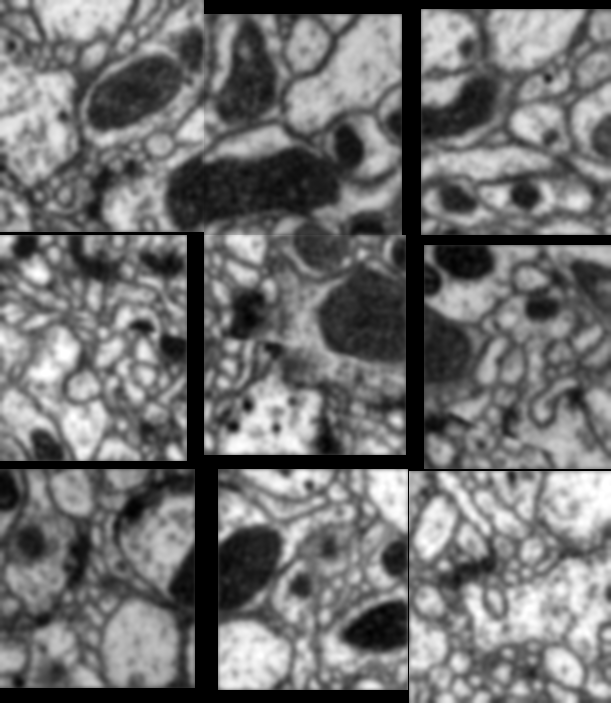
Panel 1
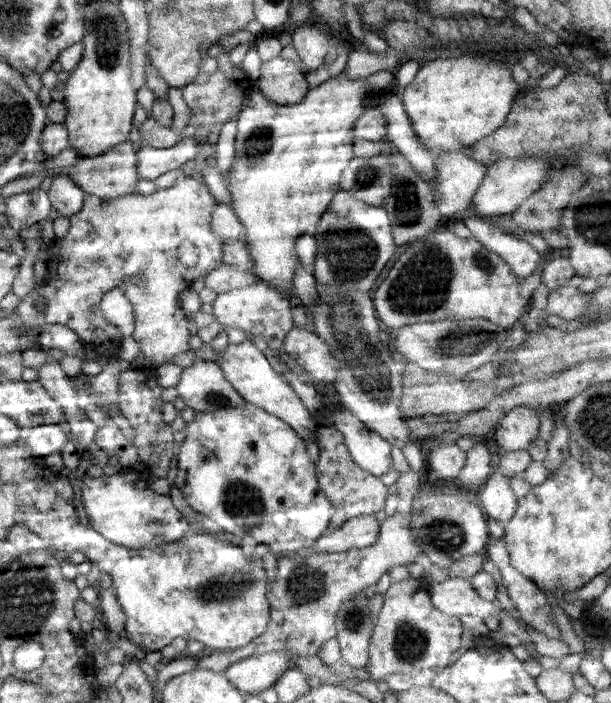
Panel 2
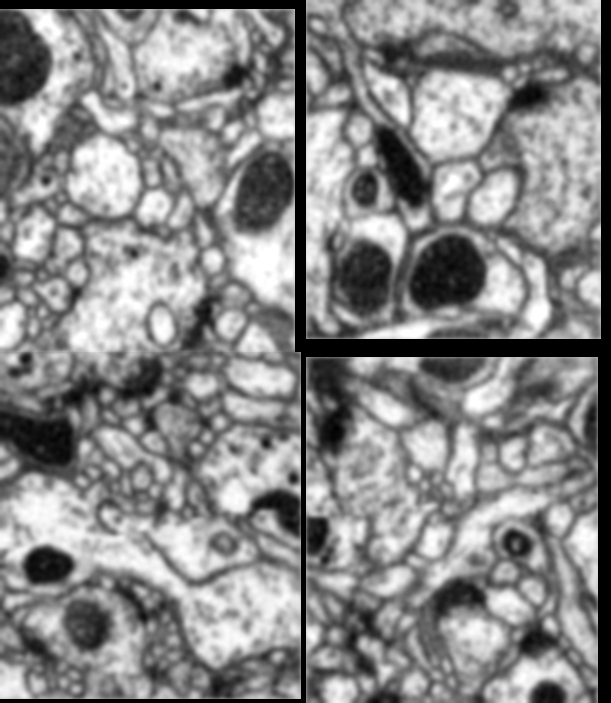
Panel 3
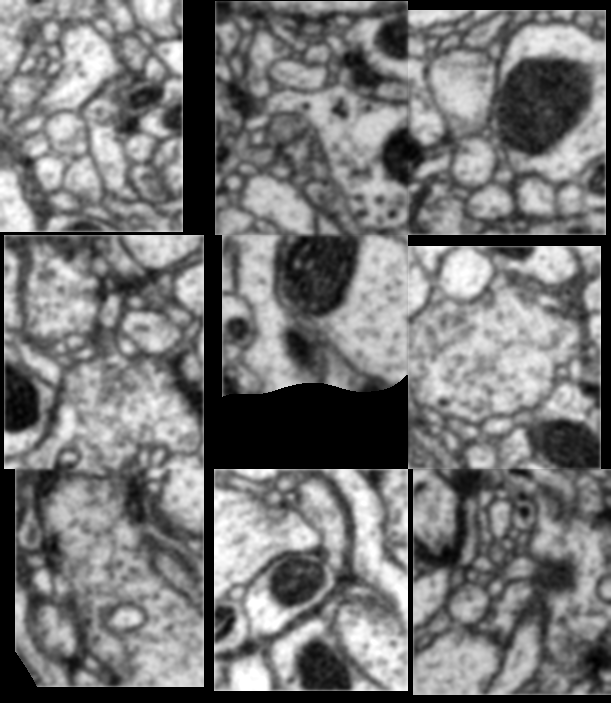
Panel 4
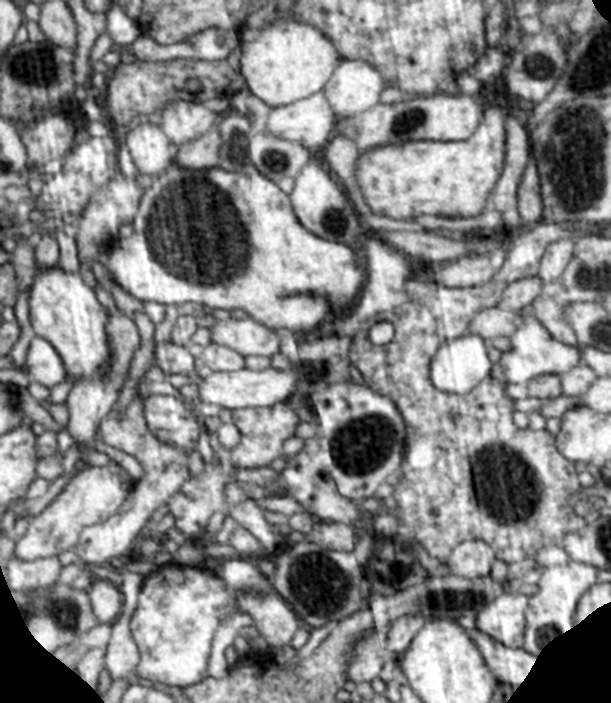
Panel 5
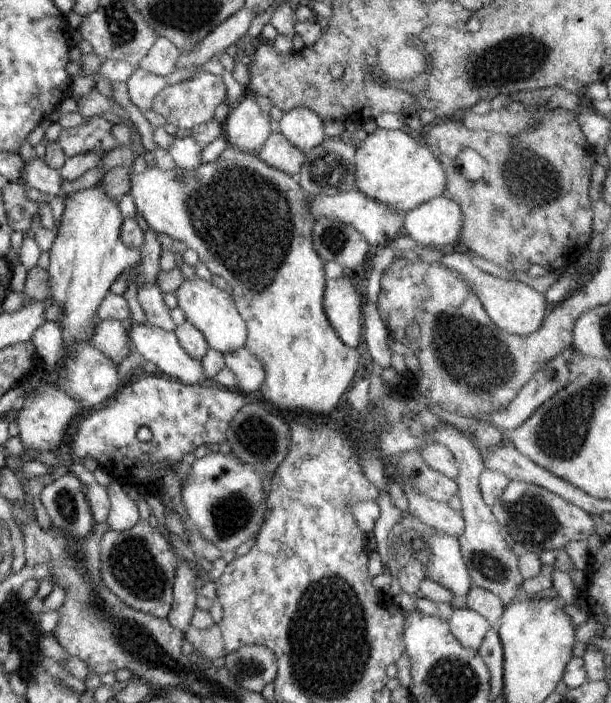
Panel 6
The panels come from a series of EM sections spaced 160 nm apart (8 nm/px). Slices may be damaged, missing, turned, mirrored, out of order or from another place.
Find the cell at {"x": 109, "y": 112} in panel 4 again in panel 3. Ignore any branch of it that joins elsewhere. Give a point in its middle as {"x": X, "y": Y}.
{"x": 471, "y": 555}

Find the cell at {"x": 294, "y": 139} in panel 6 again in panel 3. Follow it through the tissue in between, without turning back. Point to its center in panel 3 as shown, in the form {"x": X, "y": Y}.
{"x": 316, "y": 72}

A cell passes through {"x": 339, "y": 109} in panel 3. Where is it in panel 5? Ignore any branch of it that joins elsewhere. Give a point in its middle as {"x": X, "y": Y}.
{"x": 207, "y": 237}

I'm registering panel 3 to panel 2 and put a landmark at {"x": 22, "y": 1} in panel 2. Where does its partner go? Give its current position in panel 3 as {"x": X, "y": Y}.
{"x": 22, "y": 42}

